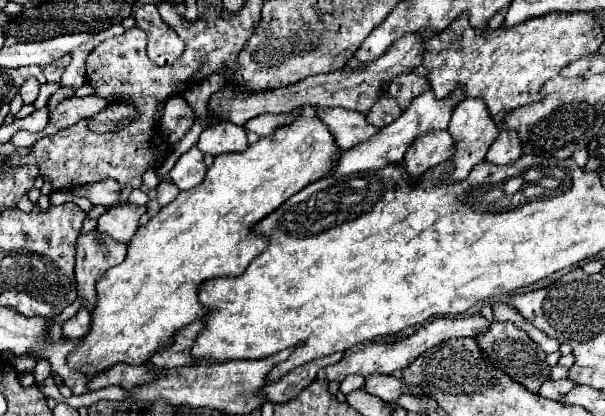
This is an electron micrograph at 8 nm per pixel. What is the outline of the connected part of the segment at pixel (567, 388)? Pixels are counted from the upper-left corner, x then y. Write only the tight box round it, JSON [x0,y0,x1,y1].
[539,380,577,400]

